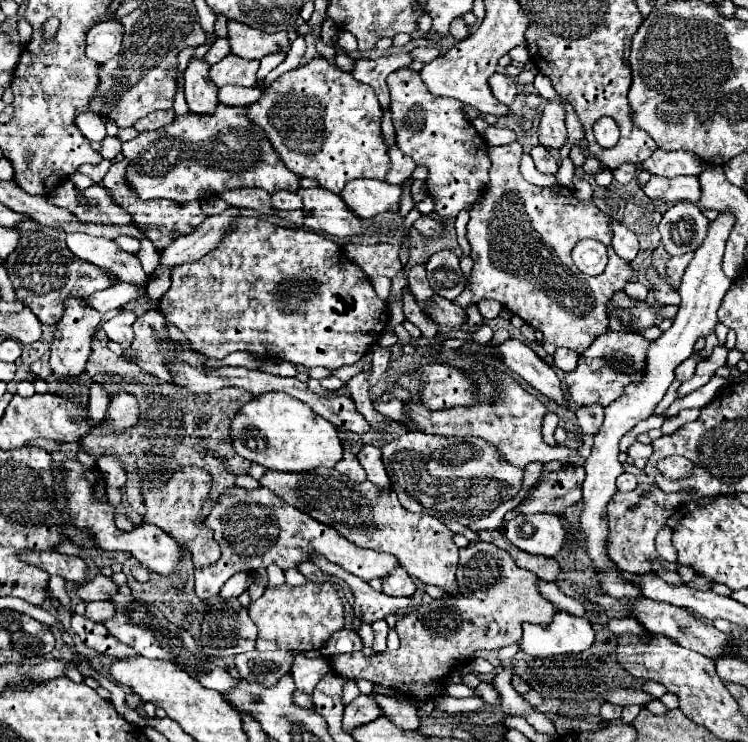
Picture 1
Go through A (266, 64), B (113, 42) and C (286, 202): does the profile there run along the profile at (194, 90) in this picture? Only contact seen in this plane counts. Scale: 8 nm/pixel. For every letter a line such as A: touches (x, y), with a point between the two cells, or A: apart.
A: apart
B: apart
C: apart

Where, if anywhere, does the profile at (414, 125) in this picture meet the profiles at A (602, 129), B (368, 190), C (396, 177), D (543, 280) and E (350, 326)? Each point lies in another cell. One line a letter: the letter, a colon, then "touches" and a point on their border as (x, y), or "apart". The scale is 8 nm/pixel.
A: apart
B: apart
C: touches (406, 154)
D: touches (488, 176)
E: apart

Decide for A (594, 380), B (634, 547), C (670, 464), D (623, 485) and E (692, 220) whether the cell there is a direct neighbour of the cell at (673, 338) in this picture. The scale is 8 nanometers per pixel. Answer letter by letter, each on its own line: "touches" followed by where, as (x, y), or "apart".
A: touches (633, 381)
B: touches (607, 530)
C: apart
D: touches (616, 480)
E: touches (704, 238)

